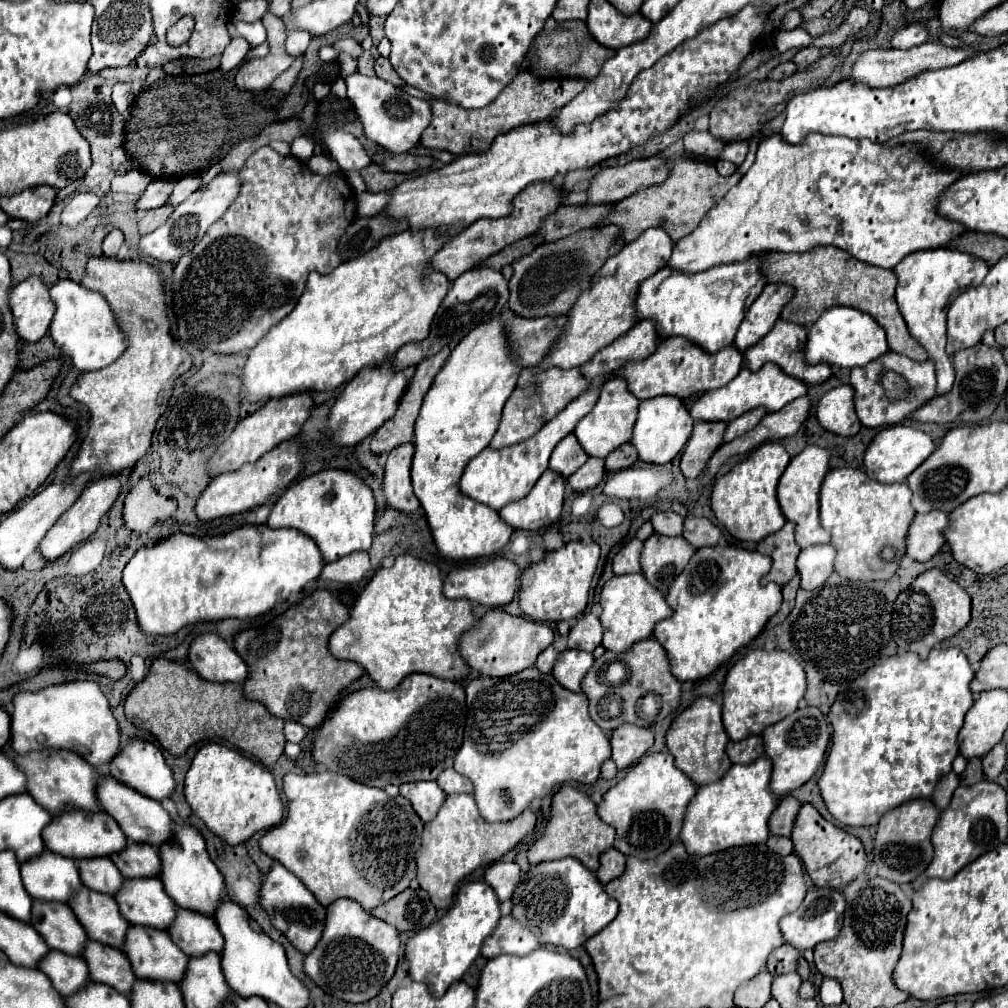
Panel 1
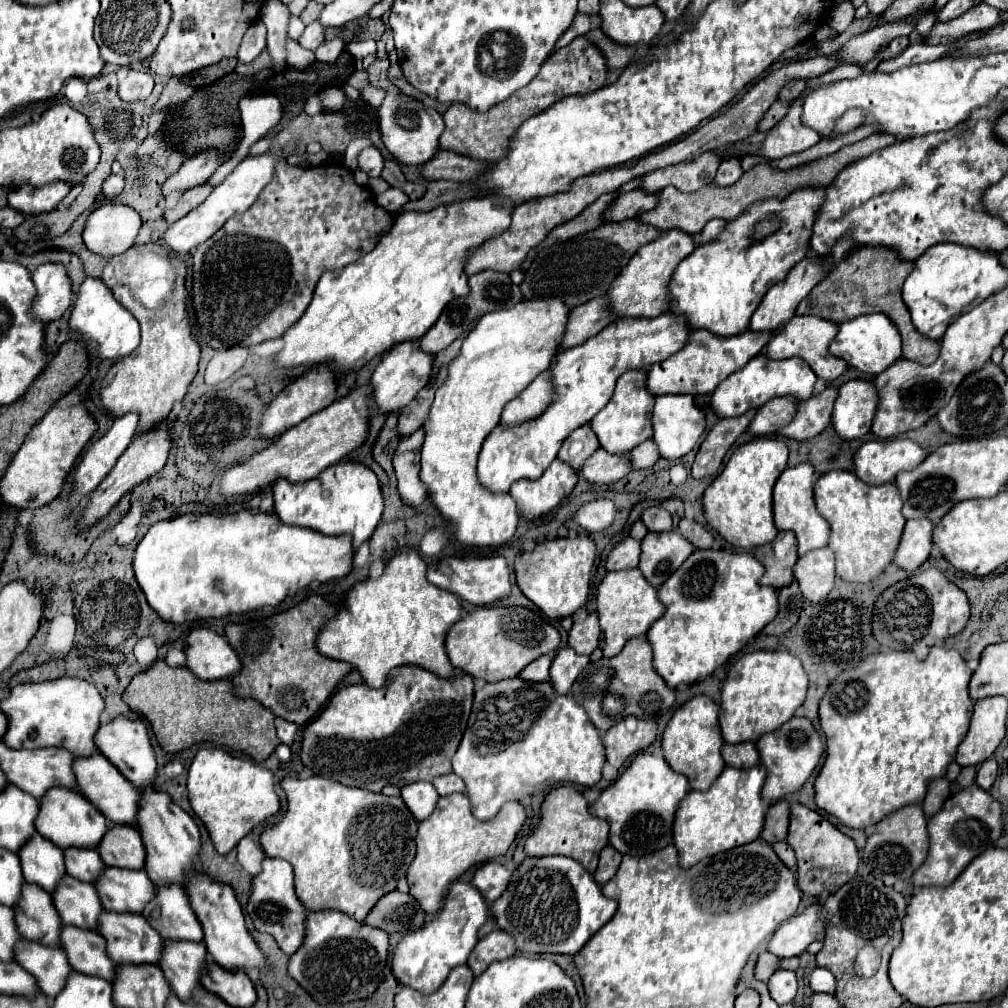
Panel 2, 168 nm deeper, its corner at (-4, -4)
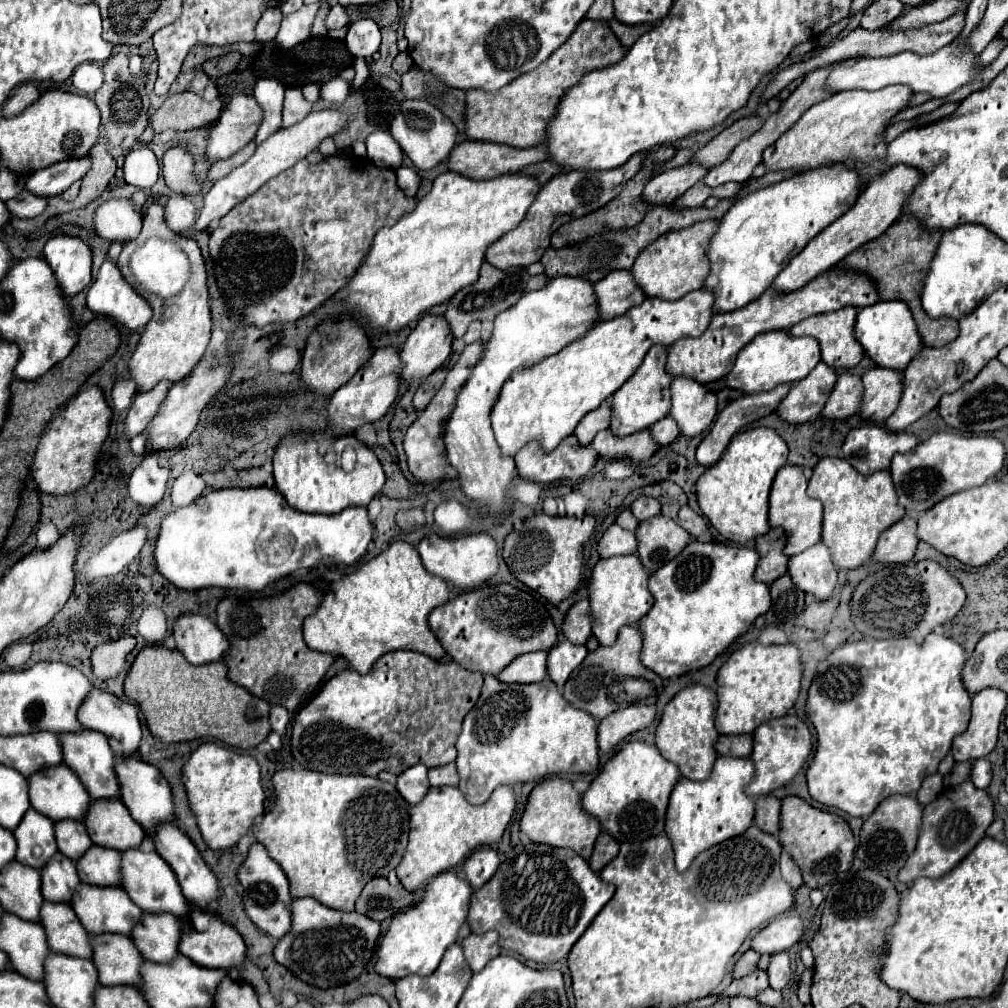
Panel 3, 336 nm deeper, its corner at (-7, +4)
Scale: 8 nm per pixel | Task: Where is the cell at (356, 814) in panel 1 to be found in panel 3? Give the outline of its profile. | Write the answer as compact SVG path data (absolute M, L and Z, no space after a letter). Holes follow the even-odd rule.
M297 762L292 768L277 771L271 781L275 787L275 805L263 815L263 821L253 827L255 839L285 871L291 895L313 897L331 909L353 911L363 887L375 877L387 877L387 873L399 865L407 847L409 803L393 785L377 777L315 773Z

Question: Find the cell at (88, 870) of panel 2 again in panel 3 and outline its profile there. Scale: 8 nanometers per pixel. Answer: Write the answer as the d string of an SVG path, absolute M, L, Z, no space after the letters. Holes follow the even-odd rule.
M63 819L63 823L53 823L53 831L57 849L69 859L79 859L79 855L83 855L93 845L81 821Z

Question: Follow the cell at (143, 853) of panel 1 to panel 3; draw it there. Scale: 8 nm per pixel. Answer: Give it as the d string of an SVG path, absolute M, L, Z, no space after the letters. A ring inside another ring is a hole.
M121 799L93 801L87 809L87 815L83 817L83 823L95 845L117 851L139 847L145 837L143 827L131 819L131 813L121 803Z

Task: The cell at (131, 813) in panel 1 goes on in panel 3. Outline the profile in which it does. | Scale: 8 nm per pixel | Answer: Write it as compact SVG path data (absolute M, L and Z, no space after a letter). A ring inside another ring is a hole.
M83 729L79 733L59 735L59 741L61 741L61 749L63 749L63 763L67 763L79 775L79 779L85 785L91 799L119 797L119 783L117 783L117 777L113 771L115 757L113 757L113 751L103 735L99 735L97 731Z

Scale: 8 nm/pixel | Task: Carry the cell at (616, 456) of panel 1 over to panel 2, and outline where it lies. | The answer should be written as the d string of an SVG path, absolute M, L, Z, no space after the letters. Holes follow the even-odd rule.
M644 441L644 443L640 443L638 447L634 447L630 451L630 465L632 465L632 469L652 467L658 459L660 459L660 455L658 455L656 445L652 441Z

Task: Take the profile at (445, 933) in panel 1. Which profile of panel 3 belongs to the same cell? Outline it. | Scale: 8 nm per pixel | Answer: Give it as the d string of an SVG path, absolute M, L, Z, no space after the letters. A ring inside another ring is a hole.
M451 871L431 879L431 883L425 887L423 899L407 911L395 915L389 929L377 939L375 971L393 981L411 973L431 975L443 959L445 949L457 941L459 927L467 919L471 893L471 885Z

